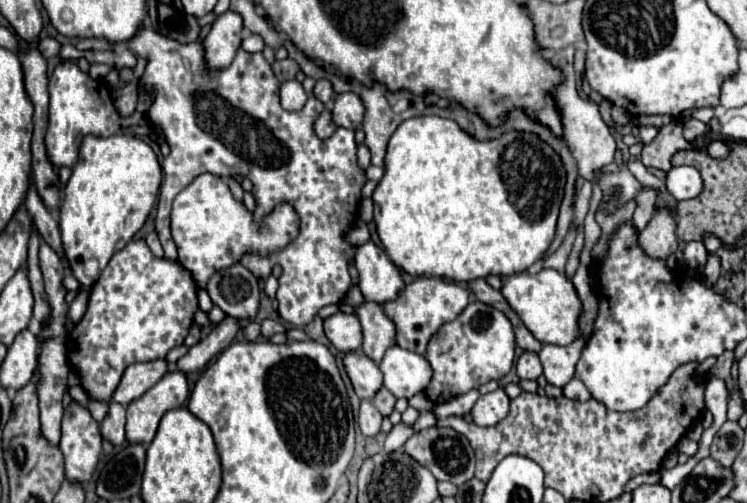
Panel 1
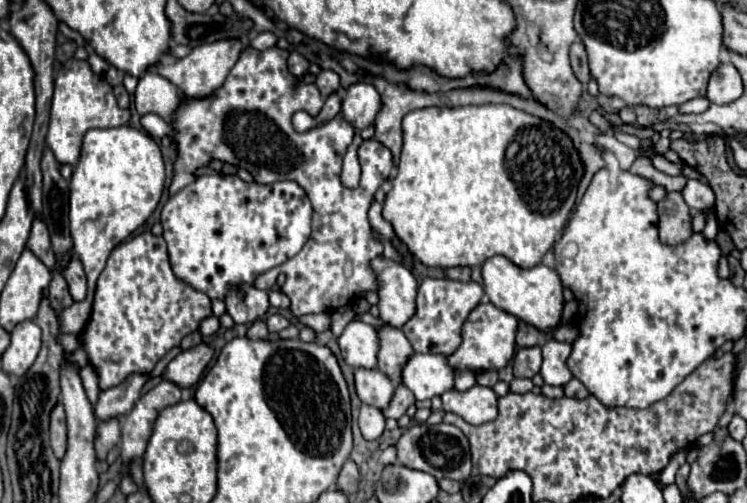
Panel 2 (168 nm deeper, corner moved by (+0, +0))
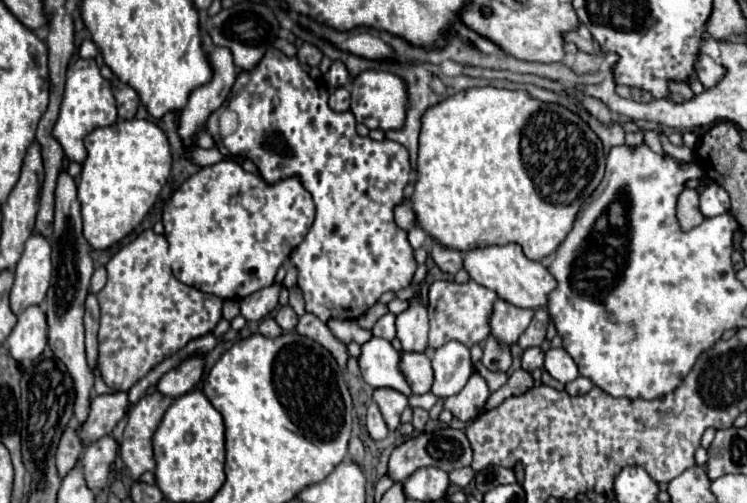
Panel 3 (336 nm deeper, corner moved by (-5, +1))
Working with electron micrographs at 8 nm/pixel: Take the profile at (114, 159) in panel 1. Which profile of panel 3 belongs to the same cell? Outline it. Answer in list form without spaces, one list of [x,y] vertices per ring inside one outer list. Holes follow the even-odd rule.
[[[120,119],[110,127],[94,129],[84,139],[88,157],[82,163],[78,199],[82,203],[84,237],[102,251],[134,231],[160,197],[172,169],[172,153],[164,131],[146,119]]]

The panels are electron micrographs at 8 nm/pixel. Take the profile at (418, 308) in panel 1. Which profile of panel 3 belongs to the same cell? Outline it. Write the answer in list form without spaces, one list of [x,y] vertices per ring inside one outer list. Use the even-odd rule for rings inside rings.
[[[434,281],[428,289],[428,317],[430,317],[430,335],[428,351],[436,351],[448,341],[460,341],[466,347],[482,343],[488,337],[488,317],[496,301],[496,293],[478,285],[476,281],[456,283],[456,281]]]

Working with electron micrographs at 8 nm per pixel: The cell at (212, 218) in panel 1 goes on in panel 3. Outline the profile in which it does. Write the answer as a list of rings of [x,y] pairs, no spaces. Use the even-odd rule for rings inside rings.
[[[224,159],[216,165],[202,167],[196,175],[186,179],[164,207],[162,223],[164,235],[170,243],[172,271],[184,285],[196,287],[202,293],[212,293],[220,299],[242,299],[266,285],[274,283],[276,271],[288,255],[304,241],[314,223],[316,207],[310,193],[298,177],[288,177],[278,183],[266,183],[260,175],[246,173],[236,161]],[[244,197],[258,197],[256,209],[244,207]]]

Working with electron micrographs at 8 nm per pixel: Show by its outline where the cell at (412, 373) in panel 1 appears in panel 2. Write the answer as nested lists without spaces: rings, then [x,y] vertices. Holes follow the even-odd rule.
[[[415,354],[403,368],[403,384],[417,400],[431,400],[451,390],[455,370],[449,366],[445,354]]]

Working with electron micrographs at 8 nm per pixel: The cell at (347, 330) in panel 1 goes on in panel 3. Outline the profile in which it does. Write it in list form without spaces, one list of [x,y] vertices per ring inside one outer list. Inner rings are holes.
[[[370,337],[360,351],[358,365],[364,381],[370,387],[392,387],[404,395],[410,395],[410,387],[398,371],[398,351],[390,345],[390,341],[382,337]]]

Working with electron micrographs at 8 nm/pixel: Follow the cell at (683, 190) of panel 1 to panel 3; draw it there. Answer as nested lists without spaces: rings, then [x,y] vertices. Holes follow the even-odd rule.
[[[710,183],[710,185],[700,193],[700,213],[702,213],[704,217],[724,215],[728,209],[730,209],[728,193],[726,193],[718,183]]]

